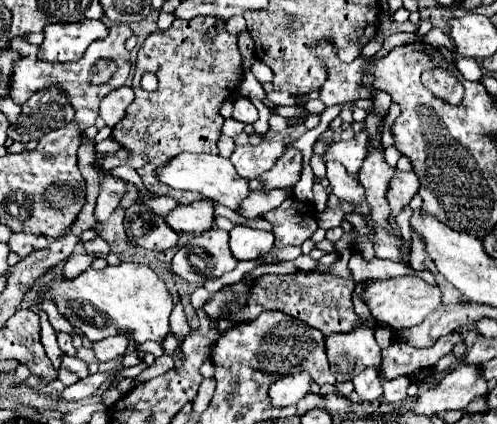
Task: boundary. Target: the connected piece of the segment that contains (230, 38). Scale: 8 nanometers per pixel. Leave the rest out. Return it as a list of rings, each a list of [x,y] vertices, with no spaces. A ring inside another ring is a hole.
[[[197,16],[193,20],[175,18],[169,30],[153,32],[137,54],[133,76],[135,98],[111,134],[133,156],[145,154],[149,158],[149,164],[137,170],[145,188],[157,196],[173,196],[181,204],[189,204],[199,198],[203,200],[203,196],[197,196],[197,192],[173,192],[173,188],[165,188],[165,184],[157,184],[153,168],[167,164],[181,152],[219,152],[217,138],[223,126],[219,108],[235,92],[243,78],[237,36],[231,34],[225,24],[227,22],[221,20],[217,36],[209,42],[205,42],[205,34],[211,26],[215,26],[215,16]],[[145,72],[153,72],[157,76],[159,88],[155,92],[141,88],[139,82]]]

